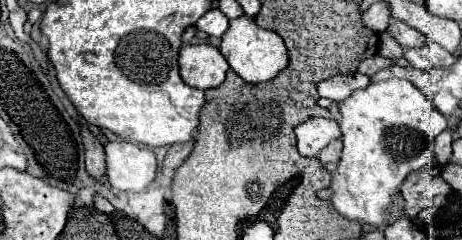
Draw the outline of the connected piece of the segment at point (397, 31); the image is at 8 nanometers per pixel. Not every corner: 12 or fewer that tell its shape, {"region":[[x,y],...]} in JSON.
{"region":[[399,20],[387,32],[401,48],[421,48],[427,38]]}

